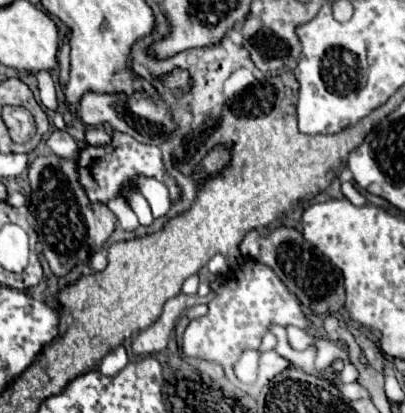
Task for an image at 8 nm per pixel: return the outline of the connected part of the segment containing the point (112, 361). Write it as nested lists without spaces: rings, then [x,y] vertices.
[[[119,346],[119,348],[111,350],[111,352],[103,358],[99,370],[101,370],[101,374],[105,374],[105,376],[115,376],[115,374],[119,374],[125,366],[127,366],[127,352],[125,352],[123,346]]]

